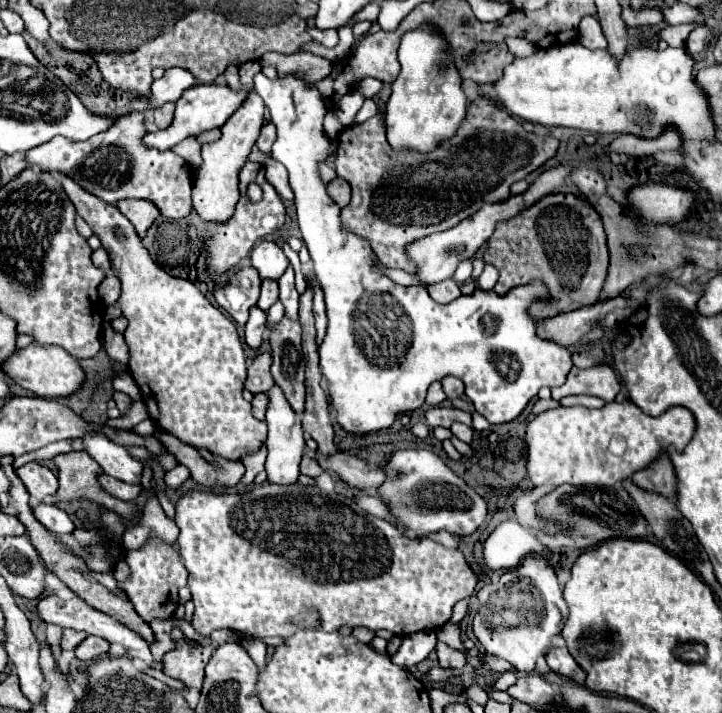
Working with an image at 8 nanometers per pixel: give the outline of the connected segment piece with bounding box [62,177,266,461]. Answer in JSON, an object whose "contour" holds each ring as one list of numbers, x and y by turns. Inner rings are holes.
{"contour":[[64,177,62,183,66,195,76,207,76,213,92,227,94,235,102,241,102,247,110,255,112,269,122,283,118,307,128,319,128,327,124,331,130,355,128,371,142,393,142,401,146,403,148,415,154,425,194,449,206,449,228,461,240,461,242,457,260,451,266,443,266,421,258,421,252,415,252,403,242,397,246,379,246,357,234,323,220,309,216,309,194,283,190,283,188,279,172,277,162,267,158,267,152,261,148,249,142,245,142,239,136,233,134,225,118,211,116,205,94,197,92,193,78,187,72,179]]}

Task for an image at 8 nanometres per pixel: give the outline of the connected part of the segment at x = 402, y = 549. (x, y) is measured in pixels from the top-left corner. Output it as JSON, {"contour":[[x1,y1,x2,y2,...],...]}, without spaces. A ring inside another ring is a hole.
{"contour":[[264,483,264,485,254,487,250,493,244,493,244,497,238,493,216,495,210,491,192,491,176,503,176,525,180,527,180,537,178,537,180,555,188,569,188,589,192,591,192,599,194,599,194,607,196,607,194,615,192,615,192,627,196,633,200,633,204,637,210,637,210,633,214,629,230,629,230,631,242,633,246,637,262,637,262,639,264,637,292,637,296,633,294,619,306,611,318,613,322,631,336,631,344,625,366,627,372,631,386,629,400,637,416,633,416,631,434,631,450,619,452,607,456,601,466,599,474,593,474,587,478,581,476,575,472,573,472,569,466,565,464,555,458,549,450,551,430,539,410,539,410,537,402,535,402,529,398,531,398,527,394,527,392,523,362,511,352,499,348,499,340,493,326,493,320,487,304,487,300,483,294,483,290,487,278,487,278,485]]}

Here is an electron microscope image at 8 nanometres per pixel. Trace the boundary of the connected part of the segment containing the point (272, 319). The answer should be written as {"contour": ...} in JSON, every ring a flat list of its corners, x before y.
{"contour":[[278,301,278,303,274,303,270,309,268,309,268,321,266,321,266,335,272,331,272,327,280,321,284,317,284,307,282,307,282,303]]}

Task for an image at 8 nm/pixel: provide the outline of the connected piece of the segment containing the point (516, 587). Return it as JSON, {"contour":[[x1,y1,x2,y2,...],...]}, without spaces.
{"contour":[[524,559,524,563,512,571,506,571,498,583,488,583,476,593,480,609,474,615,474,635,484,647,486,655,508,661,516,673,530,673,536,661,552,649,552,637,560,635,568,607,562,599,562,591,554,569,546,559]]}

